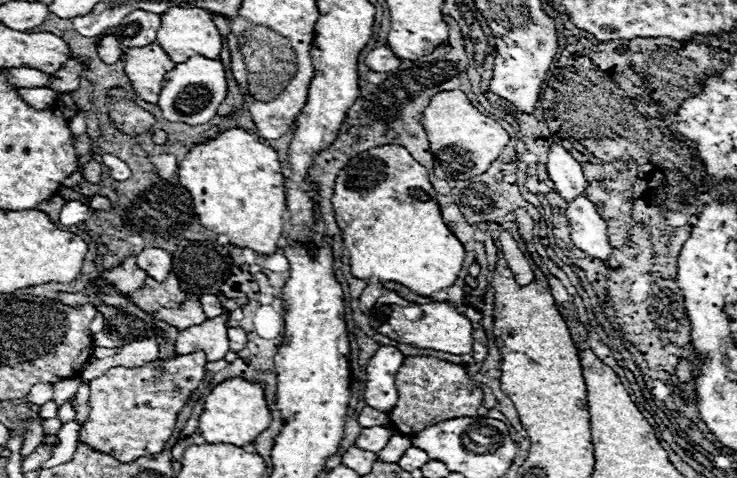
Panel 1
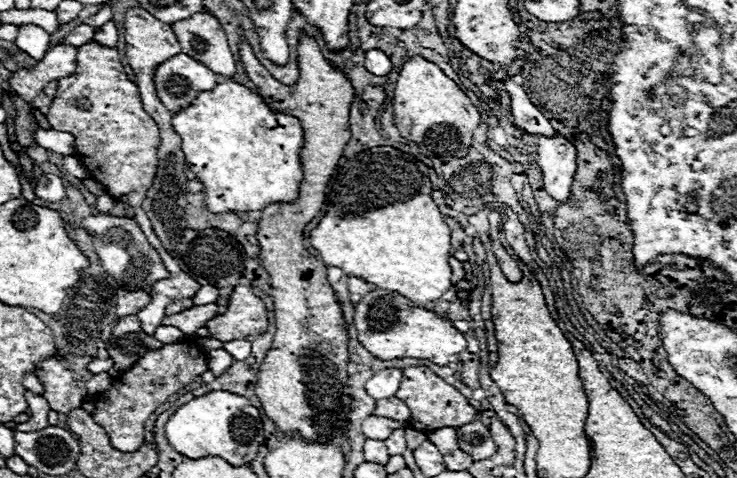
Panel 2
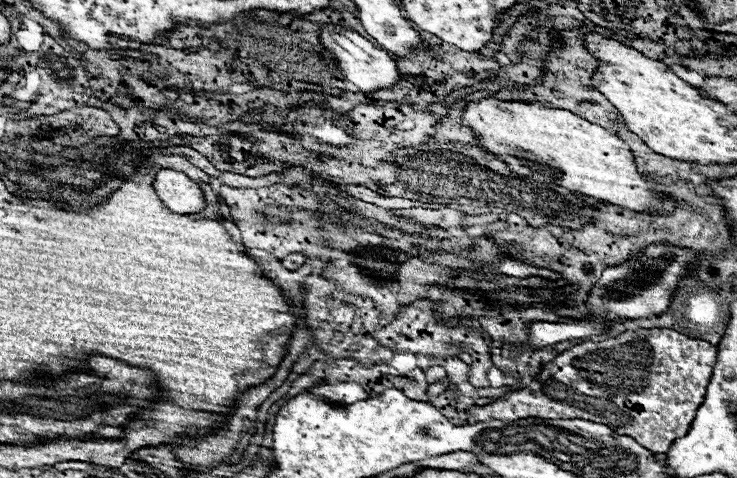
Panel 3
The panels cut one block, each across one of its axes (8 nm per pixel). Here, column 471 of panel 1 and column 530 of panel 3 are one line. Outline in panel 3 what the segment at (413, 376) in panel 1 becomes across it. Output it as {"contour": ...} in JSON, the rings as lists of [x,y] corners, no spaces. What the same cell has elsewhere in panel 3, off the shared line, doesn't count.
{"contour":[[[638,328],[626,330],[614,338],[592,342],[586,340],[582,344],[572,346],[562,352],[548,364],[544,364],[542,372],[538,372],[532,382],[522,390],[512,390],[502,398],[494,398],[484,406],[470,406],[466,416],[476,422],[502,420],[512,422],[520,418],[548,418],[548,420],[574,420],[584,418],[592,422],[604,422],[616,434],[624,434],[634,438],[652,454],[664,454],[676,438],[682,438],[692,420],[696,418],[696,410],[704,402],[706,386],[712,378],[712,368],[718,358],[718,348],[704,340],[694,340],[684,334],[678,334],[670,328]]]}

